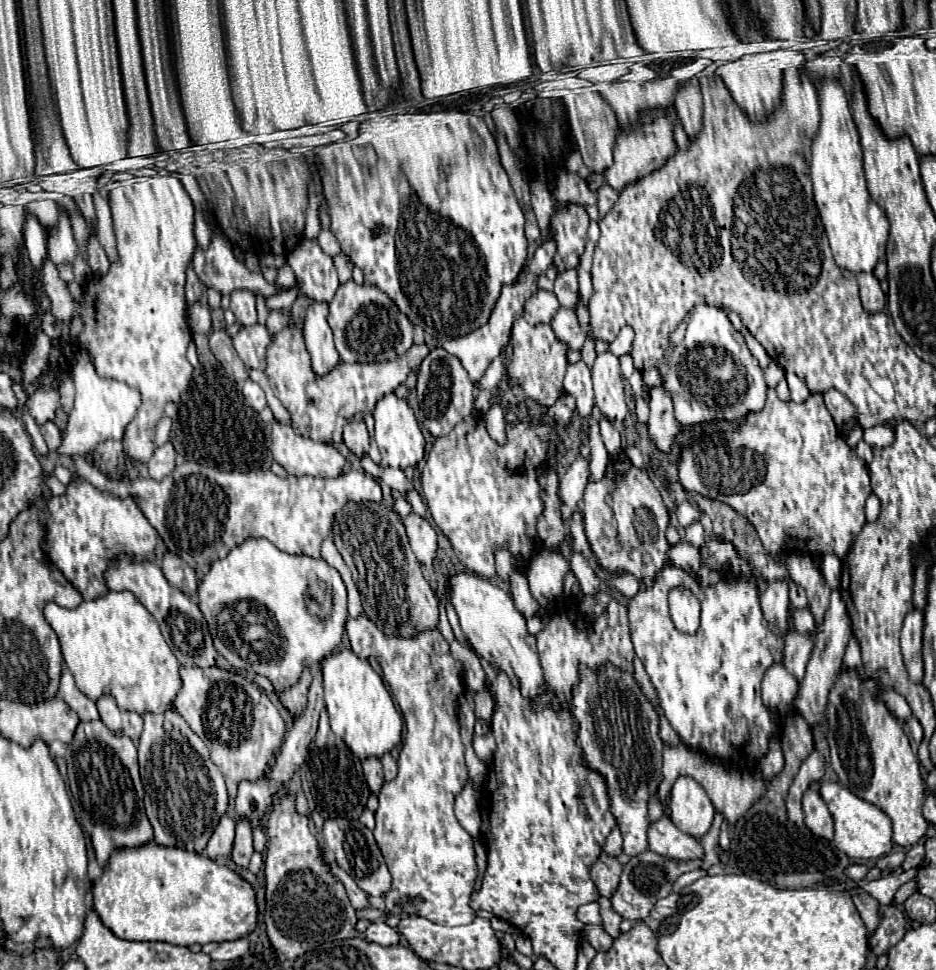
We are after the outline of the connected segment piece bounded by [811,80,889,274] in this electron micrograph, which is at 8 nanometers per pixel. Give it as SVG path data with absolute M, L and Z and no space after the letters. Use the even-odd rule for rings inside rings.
M823 80L819 86L821 126L811 144L811 180L815 204L829 238L837 266L857 272L873 272L875 264L885 258L889 222L885 212L871 200L865 174L859 132L849 110L849 100L837 80Z

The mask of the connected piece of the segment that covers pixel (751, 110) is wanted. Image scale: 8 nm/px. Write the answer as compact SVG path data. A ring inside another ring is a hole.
M777 50L777 52L765 52L765 54L749 54L735 62L727 62L717 68L717 74L723 78L725 86L737 100L739 108L753 120L761 122L775 110L777 102L781 100L781 88L783 88L783 70L789 66L795 66L795 56L803 56L801 52L793 50Z

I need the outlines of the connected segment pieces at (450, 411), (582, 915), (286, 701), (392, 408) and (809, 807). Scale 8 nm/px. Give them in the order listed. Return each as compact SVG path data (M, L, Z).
M437 346L433 348L423 362L419 364L417 372L417 400L419 408L423 414L423 426L433 434L433 436L443 436L451 432L463 418L475 414L475 384L469 380L465 368L461 366L459 358L449 354L445 348Z
M596 902L580 906L577 910L577 918L584 924L602 923L599 906Z
M305 668L305 672L301 674L301 680L293 686L293 688L287 688L283 694L279 694L279 700L281 704L291 712L291 716L301 716L305 706L307 706L307 692L309 692L309 686L311 686L311 670Z
M385 394L381 400L377 400L373 418L375 418L375 442L379 446L383 466L405 470L407 466L417 466L417 462L423 460L425 438L417 426L413 408L407 404L405 398L397 398L395 394Z
M813 784L805 794L803 794L803 814L805 814L805 826L821 836L831 840L833 838L833 818L825 806L825 802L821 800L819 792L817 792L817 784Z

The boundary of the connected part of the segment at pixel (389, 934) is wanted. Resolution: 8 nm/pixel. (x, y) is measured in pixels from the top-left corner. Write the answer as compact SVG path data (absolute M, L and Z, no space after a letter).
M371 922L369 928L365 930L365 940L381 946L391 946L391 944L399 944L399 934L397 930L389 928L385 922Z

